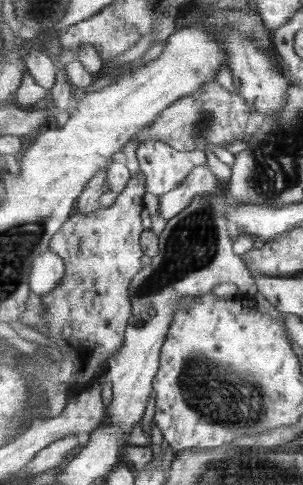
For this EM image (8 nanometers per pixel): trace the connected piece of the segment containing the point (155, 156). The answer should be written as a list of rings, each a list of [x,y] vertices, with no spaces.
[[[164,142],[139,145],[136,154],[140,172],[147,177],[147,192],[158,198],[180,187],[196,167],[206,166],[204,151],[178,151]]]

